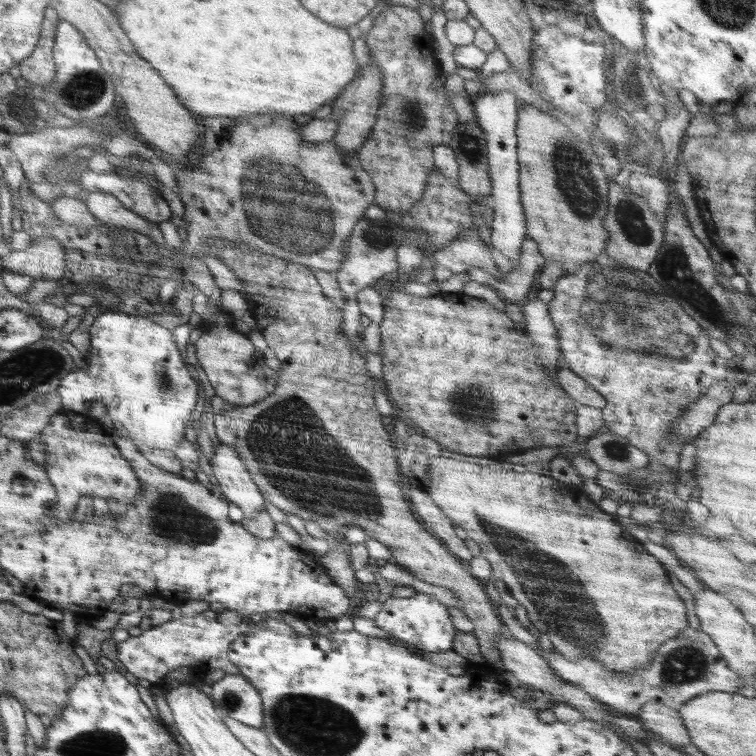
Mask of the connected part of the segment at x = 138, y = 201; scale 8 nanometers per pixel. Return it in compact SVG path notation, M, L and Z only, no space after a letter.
M87 168L80 173L78 182L90 193L112 194L128 210L153 223L161 223L171 218L168 203L156 189L144 181L120 177L112 173L100 174Z

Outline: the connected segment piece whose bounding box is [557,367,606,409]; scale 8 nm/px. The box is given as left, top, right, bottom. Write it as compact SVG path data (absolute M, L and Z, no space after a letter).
M562 367L557 376L559 387L564 390L566 395L572 397L577 404L593 406L597 409L604 408L606 399L572 370Z

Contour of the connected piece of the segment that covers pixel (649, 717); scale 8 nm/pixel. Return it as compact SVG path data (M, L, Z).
M660 701L647 702L636 713L639 721L668 745L681 747L691 742L688 731L676 709Z

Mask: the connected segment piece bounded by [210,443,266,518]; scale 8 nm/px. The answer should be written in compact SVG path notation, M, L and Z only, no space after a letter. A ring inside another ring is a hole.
M226 443L216 446L210 468L218 480L217 490L230 503L237 504L245 517L252 518L258 511L266 510L261 490L238 454Z

